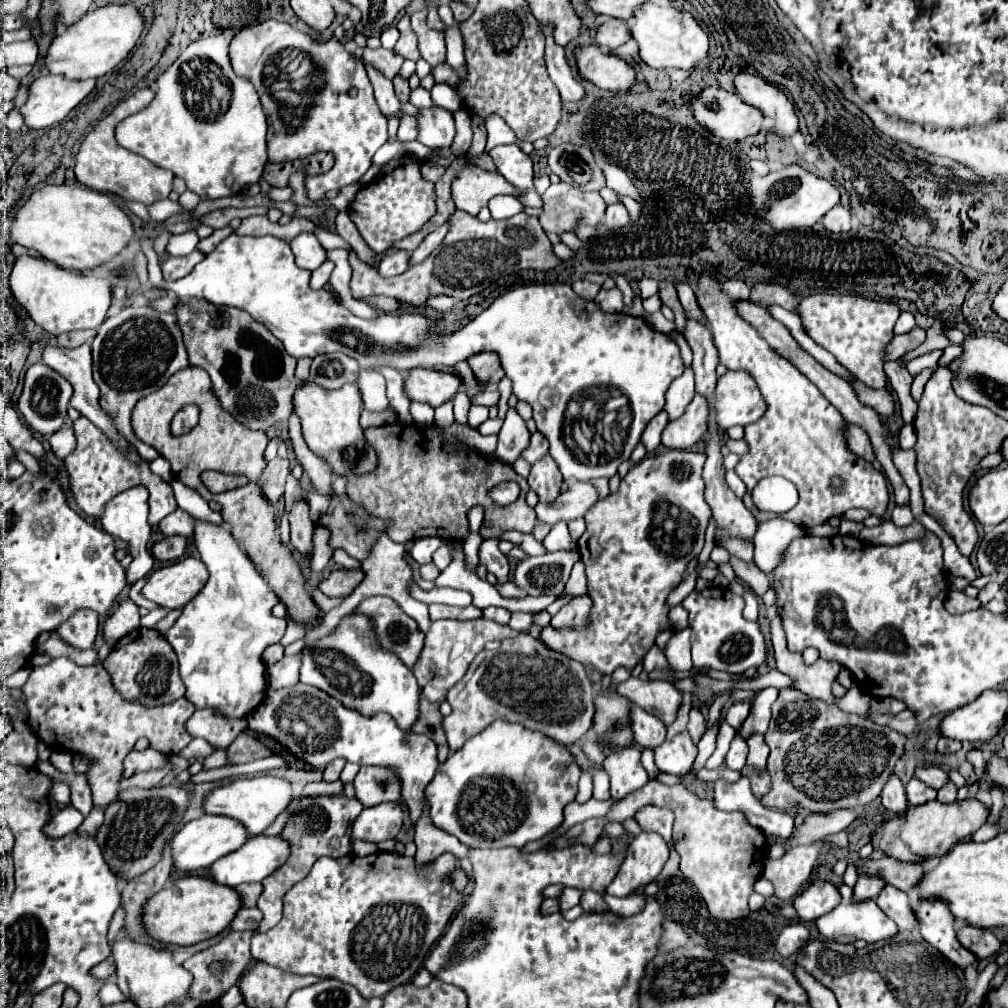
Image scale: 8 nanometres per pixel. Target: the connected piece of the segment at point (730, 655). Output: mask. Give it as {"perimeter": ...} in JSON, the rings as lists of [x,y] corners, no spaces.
{"perimeter":[[[708,587],[704,591],[694,591],[682,601],[684,609],[690,613],[692,625],[692,665],[694,669],[712,667],[726,671],[730,675],[744,673],[750,667],[760,667],[766,659],[766,645],[758,623],[746,621],[742,617],[744,599],[734,595],[730,589]]]}

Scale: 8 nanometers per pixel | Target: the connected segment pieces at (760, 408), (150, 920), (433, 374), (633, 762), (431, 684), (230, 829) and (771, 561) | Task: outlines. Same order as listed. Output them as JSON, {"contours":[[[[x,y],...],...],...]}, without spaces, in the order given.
{"contours":[[[[732,371],[718,379],[712,403],[716,409],[716,425],[722,431],[734,425],[748,425],[758,421],[766,409],[752,377],[748,377],[748,373]]],[[[182,877],[152,895],[142,907],[146,933],[164,945],[194,945],[222,933],[240,909],[240,895],[208,877]]],[[[410,369],[404,379],[404,393],[410,401],[428,403],[432,407],[452,399],[460,389],[456,375],[436,369]]],[[[636,747],[618,749],[604,759],[604,769],[610,775],[612,799],[626,797],[648,783],[648,773],[640,763],[640,751]]],[[[440,619],[432,621],[430,631],[424,641],[424,649],[420,655],[420,661],[412,669],[418,685],[420,685],[420,695],[428,697],[430,701],[442,701],[452,685],[464,677],[468,665],[472,659],[484,649],[486,641],[502,641],[506,637],[516,635],[508,625],[498,625],[488,619],[476,619],[476,621],[450,621],[450,619]]],[[[202,815],[200,819],[188,821],[168,841],[168,847],[172,851],[174,869],[196,871],[196,869],[202,869],[202,867],[210,867],[212,861],[216,861],[218,857],[224,857],[224,853],[232,853],[232,851],[240,849],[240,845],[246,843],[246,837],[248,837],[248,831],[238,821],[232,821],[230,817]]],[[[784,519],[758,523],[754,537],[754,563],[770,577],[774,567],[780,565],[782,553],[788,549],[790,541],[800,535],[804,535],[804,531]]]]}

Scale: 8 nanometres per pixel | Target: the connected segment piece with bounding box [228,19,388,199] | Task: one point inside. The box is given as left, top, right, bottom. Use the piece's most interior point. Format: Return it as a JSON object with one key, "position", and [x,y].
{"position":[342,116]}

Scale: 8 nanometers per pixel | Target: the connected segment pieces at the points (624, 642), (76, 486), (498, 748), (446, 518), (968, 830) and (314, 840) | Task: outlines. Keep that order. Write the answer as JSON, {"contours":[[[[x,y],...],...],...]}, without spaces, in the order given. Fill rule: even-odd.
{"contours":[[[[666,451],[646,457],[632,465],[628,475],[622,479],[618,493],[598,501],[584,515],[586,531],[578,541],[578,553],[586,565],[586,595],[592,599],[592,611],[588,613],[588,621],[580,627],[542,627],[540,641],[544,645],[580,661],[584,667],[594,667],[598,673],[612,675],[618,667],[632,671],[654,645],[658,633],[672,629],[666,597],[684,579],[688,563],[700,555],[704,547],[704,531],[712,517],[712,509],[708,509],[708,503],[704,501],[702,467],[704,453],[696,451]]],[[[80,417],[78,421],[74,421],[74,431],[76,431],[78,447],[74,449],[74,453],[64,457],[62,463],[68,473],[70,491],[76,499],[76,505],[84,513],[98,515],[112,497],[116,497],[124,489],[130,489],[140,483],[150,491],[150,517],[148,517],[148,521],[152,527],[178,507],[170,483],[162,481],[158,475],[154,475],[146,461],[142,461],[140,465],[132,465],[130,461],[126,461],[124,455],[108,441],[108,437],[104,437],[104,433],[100,433],[100,429],[96,429],[96,425],[92,425],[92,421],[88,421],[86,417]]],[[[494,721],[440,765],[432,785],[426,789],[426,801],[430,805],[432,823],[468,847],[524,847],[528,841],[542,839],[562,823],[564,807],[576,797],[578,779],[580,769],[576,767],[574,757],[560,743],[542,733],[528,731],[522,725]]],[[[382,425],[366,429],[364,435],[378,455],[378,465],[370,473],[348,475],[346,495],[352,503],[362,505],[368,515],[388,521],[386,533],[392,541],[404,543],[422,537],[462,541],[468,535],[466,515],[474,505],[482,505],[486,511],[480,529],[482,539],[500,537],[504,531],[532,533],[536,513],[526,505],[526,491],[530,487],[510,465],[446,441],[438,429],[414,429],[412,433],[404,433],[402,425]],[[502,481],[516,481],[520,485],[520,495],[512,505],[496,505],[488,495],[490,489]]],[[[978,799],[954,801],[944,805],[940,801],[930,801],[924,805],[908,805],[906,815],[894,815],[882,825],[876,827],[872,835],[874,851],[882,851],[888,857],[898,861],[922,861],[930,857],[942,857],[950,851],[950,847],[962,839],[968,839],[976,829],[980,829],[988,821],[990,809]]],[[[324,795],[324,797],[294,797],[292,803],[288,805],[286,813],[290,813],[288,823],[284,825],[284,829],[280,831],[280,837],[286,839],[290,843],[290,857],[288,861],[278,867],[272,875],[268,875],[262,885],[264,891],[258,899],[258,909],[262,911],[262,921],[258,925],[258,933],[264,933],[268,929],[272,929],[280,917],[282,917],[282,897],[284,893],[298,881],[302,881],[308,871],[312,869],[314,861],[318,857],[344,857],[352,853],[352,845],[350,845],[350,825],[352,821],[360,815],[364,807],[360,805],[360,801],[356,799],[348,799],[346,795]]]]}

